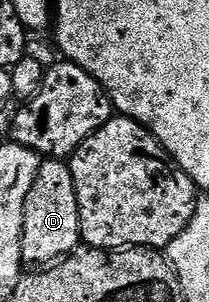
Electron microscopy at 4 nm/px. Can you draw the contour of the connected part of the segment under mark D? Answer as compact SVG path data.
M43 159L38 166L36 182L32 182L32 190L28 190L28 202L24 206L22 259L27 265L34 264L30 266L50 266L71 255L79 244L78 203L76 202L76 186L72 182L72 170L66 160Z

